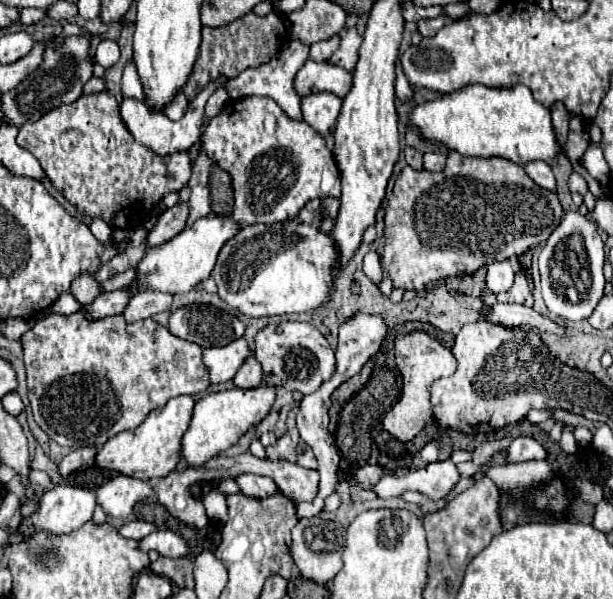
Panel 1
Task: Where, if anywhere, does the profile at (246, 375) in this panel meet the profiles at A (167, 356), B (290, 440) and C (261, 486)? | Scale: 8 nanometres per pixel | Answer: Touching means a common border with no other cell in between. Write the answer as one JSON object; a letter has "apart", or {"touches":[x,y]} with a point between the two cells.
{"A":"apart","B":"apart","C":"apart"}

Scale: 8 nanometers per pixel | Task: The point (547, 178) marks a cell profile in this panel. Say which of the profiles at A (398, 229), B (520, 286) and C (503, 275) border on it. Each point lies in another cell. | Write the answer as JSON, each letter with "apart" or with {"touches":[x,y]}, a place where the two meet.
{"A":{"touches":[537,183]},"B":"apart","C":"apart"}

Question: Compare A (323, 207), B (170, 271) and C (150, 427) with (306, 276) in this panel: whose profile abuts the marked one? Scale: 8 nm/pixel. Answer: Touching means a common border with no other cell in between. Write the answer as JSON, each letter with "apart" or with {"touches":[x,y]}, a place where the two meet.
{"A":{"touches":[317,229]},"B":{"touches":[220,249]},"C":"apart"}

